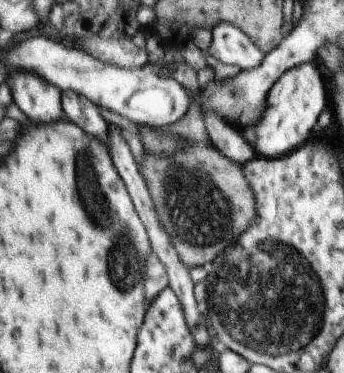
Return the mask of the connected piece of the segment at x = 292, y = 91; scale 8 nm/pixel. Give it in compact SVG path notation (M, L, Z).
M311 63L290 68L276 83L273 83L273 87L267 93L263 117L255 125L251 125L256 136L253 146L255 155L265 159L277 159L312 141L309 133L314 135L319 113L325 107L327 107L327 93L319 69Z

